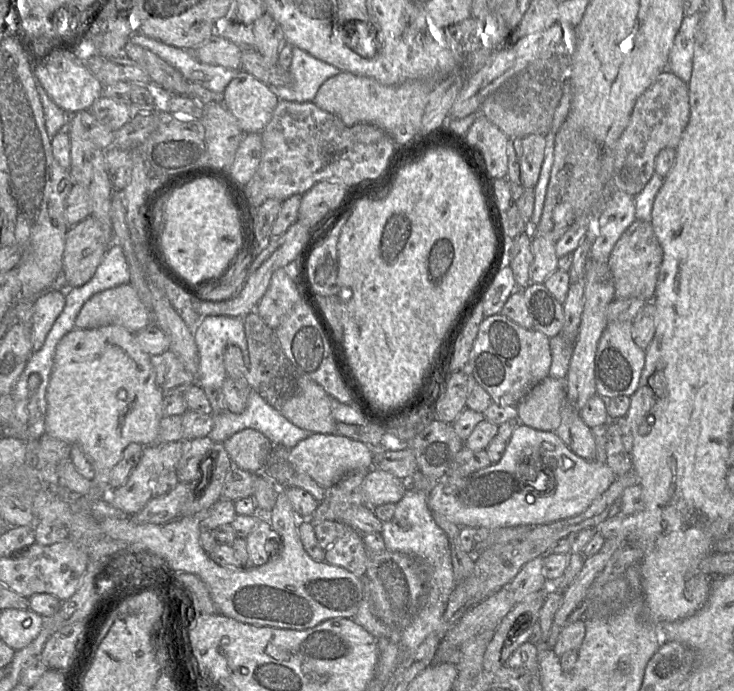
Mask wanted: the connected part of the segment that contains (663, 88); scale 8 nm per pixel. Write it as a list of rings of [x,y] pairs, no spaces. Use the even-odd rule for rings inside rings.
[[[663,71],[636,100],[629,123],[614,147],[612,188],[631,196],[639,194],[655,173],[655,160],[664,148],[676,148],[689,122],[690,100],[688,84],[671,71]]]

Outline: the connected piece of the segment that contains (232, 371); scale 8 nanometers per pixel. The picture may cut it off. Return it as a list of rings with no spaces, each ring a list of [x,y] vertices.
[[[253,310],[243,318],[250,364],[246,367],[240,348],[228,345],[224,352],[227,376],[245,380],[251,390],[258,392],[265,401],[293,425],[311,433],[333,434],[336,421],[330,409],[330,396],[316,382],[298,373],[282,350],[275,329],[270,328]]]

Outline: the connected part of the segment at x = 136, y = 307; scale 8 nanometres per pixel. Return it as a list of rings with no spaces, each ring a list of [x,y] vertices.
[[[129,282],[93,295],[82,306],[74,325],[78,329],[93,329],[116,324],[136,333],[151,322],[151,313]]]

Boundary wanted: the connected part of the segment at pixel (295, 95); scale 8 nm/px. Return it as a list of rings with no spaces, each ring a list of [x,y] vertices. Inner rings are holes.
[[[293,47],[289,72],[292,75],[292,85],[273,88],[274,92],[279,100],[303,103],[313,102],[322,83],[341,71],[304,50]]]

